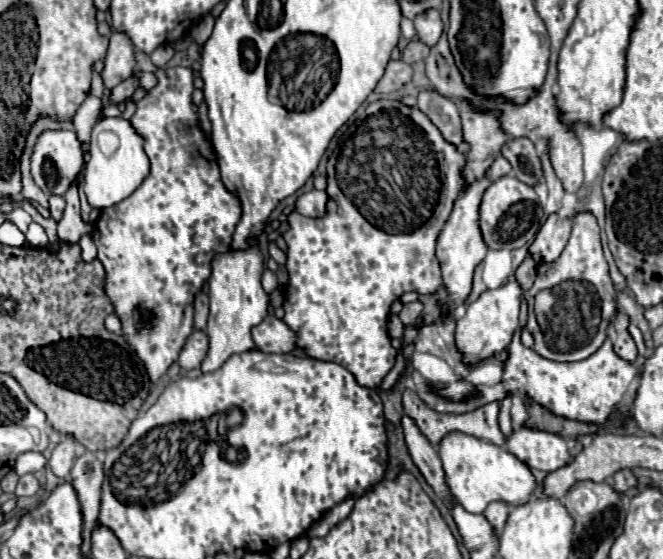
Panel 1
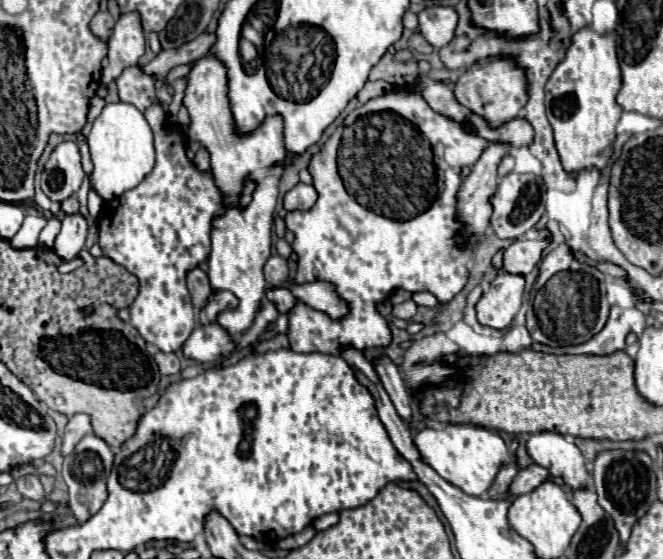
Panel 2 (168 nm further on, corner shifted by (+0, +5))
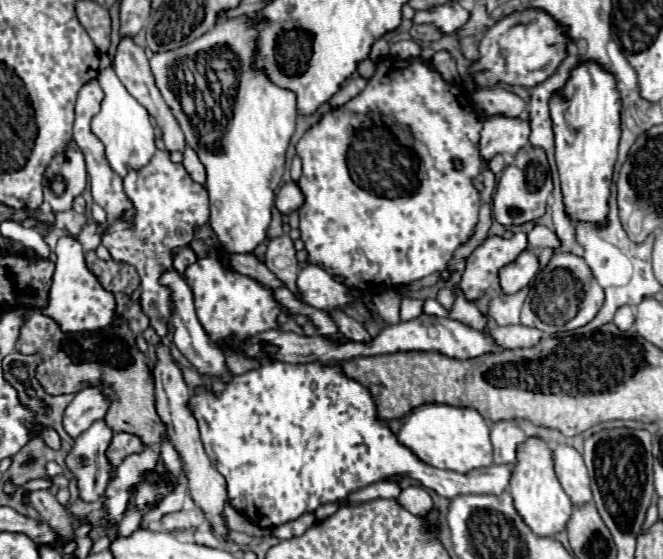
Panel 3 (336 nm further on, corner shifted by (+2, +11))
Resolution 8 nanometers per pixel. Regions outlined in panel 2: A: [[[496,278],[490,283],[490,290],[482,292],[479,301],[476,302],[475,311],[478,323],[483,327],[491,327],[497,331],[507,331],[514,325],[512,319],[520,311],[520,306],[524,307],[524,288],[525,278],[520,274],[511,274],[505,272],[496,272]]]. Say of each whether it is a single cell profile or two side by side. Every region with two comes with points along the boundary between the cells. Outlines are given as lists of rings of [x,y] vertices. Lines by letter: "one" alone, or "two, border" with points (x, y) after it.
A: one

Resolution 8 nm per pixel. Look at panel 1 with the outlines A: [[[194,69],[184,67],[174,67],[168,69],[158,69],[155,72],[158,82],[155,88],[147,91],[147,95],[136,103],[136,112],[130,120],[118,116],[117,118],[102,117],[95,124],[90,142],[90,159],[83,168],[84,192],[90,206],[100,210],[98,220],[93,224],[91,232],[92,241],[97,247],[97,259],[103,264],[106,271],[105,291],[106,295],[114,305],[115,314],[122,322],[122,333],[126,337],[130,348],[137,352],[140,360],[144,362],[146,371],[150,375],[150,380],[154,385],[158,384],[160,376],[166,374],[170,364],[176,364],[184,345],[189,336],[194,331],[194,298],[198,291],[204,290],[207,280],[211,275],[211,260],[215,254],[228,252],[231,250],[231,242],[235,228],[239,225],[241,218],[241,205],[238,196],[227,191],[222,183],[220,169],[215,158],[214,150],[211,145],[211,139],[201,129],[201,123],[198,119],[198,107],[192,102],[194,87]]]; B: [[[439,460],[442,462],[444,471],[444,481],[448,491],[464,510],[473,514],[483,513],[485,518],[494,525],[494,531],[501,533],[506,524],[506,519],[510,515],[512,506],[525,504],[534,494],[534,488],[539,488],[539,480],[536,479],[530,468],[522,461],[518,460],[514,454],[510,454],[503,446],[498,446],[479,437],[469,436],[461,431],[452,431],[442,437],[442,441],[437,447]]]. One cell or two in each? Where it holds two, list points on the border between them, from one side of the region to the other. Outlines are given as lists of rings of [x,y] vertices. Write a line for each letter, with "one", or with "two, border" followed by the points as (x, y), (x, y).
A: two, border (130, 120), (143, 139), (149, 173), (125, 198), (100, 211)
B: two, border (511, 506), (506, 501), (495, 500), (483, 510), (483, 513)

